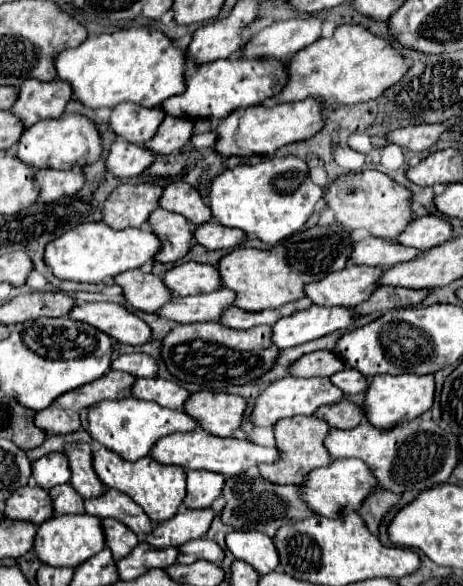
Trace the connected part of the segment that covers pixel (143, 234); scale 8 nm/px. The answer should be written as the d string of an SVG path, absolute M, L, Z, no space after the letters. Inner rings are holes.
M81 223L45 247L45 263L59 279L79 283L103 283L123 271L153 263L161 251L161 241L151 229L111 229L107 223Z

